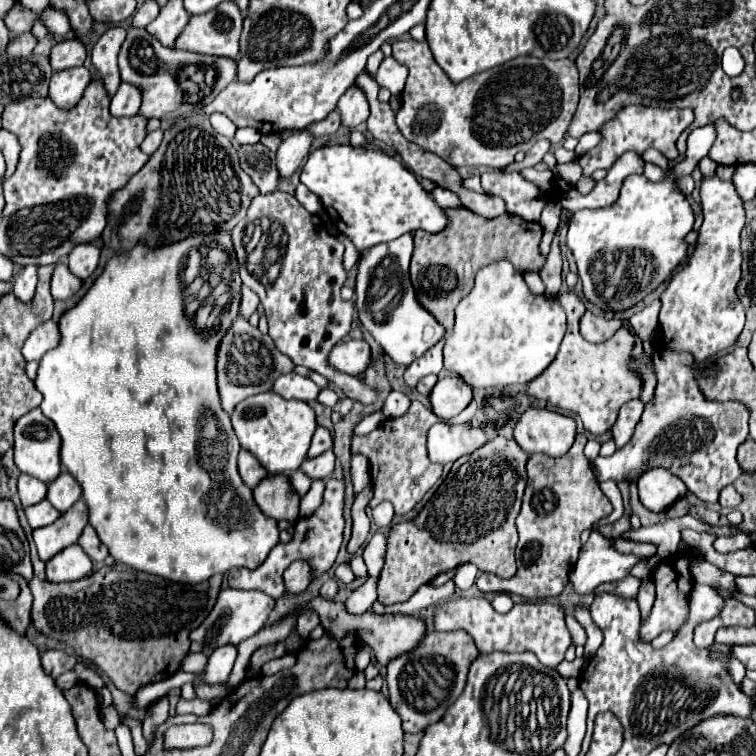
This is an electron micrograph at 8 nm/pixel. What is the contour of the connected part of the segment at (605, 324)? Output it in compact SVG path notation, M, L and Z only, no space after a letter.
M585 312L579 326L581 326L581 334L583 334L585 340L589 340L589 342L605 342L621 328L621 322L601 318L601 316L595 316L591 312Z

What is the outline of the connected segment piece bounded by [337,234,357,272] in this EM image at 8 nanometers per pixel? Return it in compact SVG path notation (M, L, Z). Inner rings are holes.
M339 234L337 236L341 242L343 242L343 246L345 246L345 256L343 256L343 268L349 272L355 264L357 264L357 250L355 250L355 246L351 244L351 240L345 236L345 234Z

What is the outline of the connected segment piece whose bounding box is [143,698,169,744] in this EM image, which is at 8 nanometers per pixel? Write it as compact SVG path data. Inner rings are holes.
M161 698L153 706L149 706L147 718L143 720L143 736L149 744L153 742L153 732L157 730L157 726L161 726L167 718L169 718L169 700L167 698Z

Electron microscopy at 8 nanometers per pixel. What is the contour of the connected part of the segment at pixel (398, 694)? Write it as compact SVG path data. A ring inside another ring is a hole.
M431 630L419 648L413 652L395 658L387 664L387 688L389 688L389 702L393 710L403 720L405 732L421 732L429 724L437 722L445 710L461 696L467 684L469 664L479 656L473 638L467 632L437 632Z

